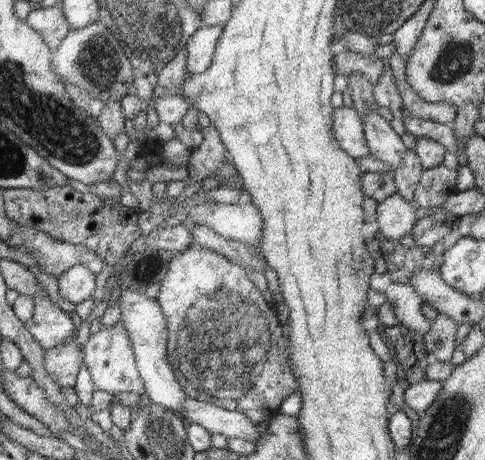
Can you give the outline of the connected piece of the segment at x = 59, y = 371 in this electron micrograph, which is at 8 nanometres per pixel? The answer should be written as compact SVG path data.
M75 336L69 337L64 344L44 352L44 368L64 391L75 385L78 371L84 365L84 352L78 347Z

